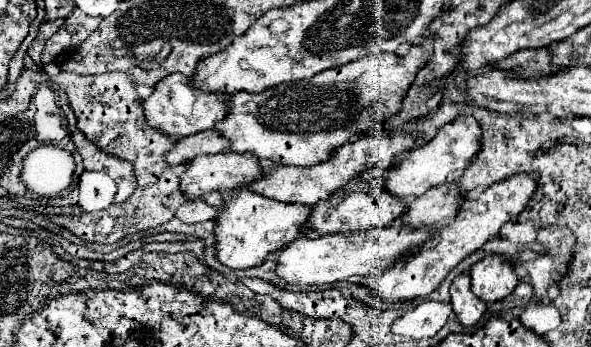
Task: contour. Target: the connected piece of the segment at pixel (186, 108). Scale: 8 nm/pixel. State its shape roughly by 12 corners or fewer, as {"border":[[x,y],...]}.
{"border":[[172,74],[142,100],[150,128],[170,138],[214,128],[228,96]]}

